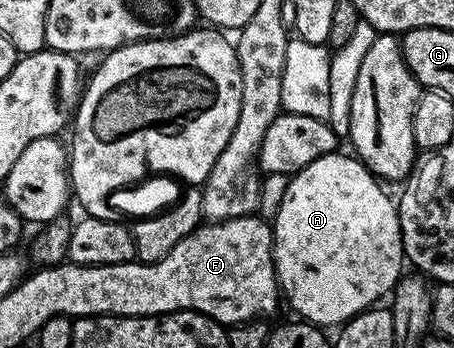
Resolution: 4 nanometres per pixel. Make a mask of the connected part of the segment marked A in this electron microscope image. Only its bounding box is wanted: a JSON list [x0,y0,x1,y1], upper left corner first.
[272,151,404,327]

